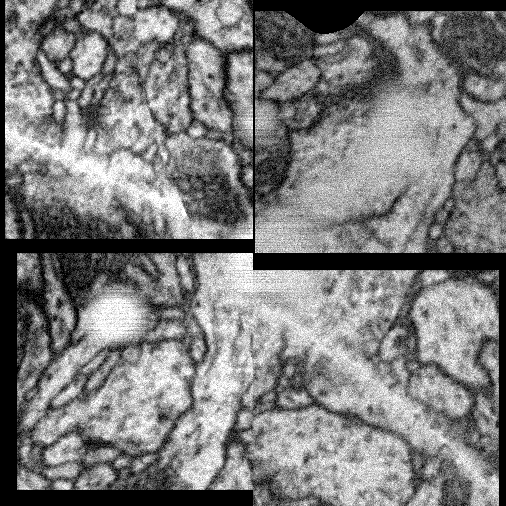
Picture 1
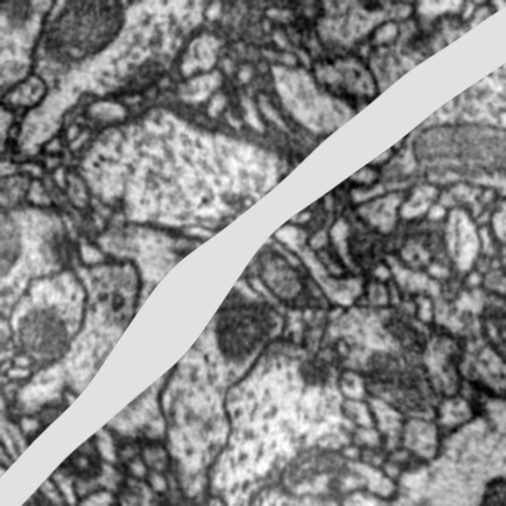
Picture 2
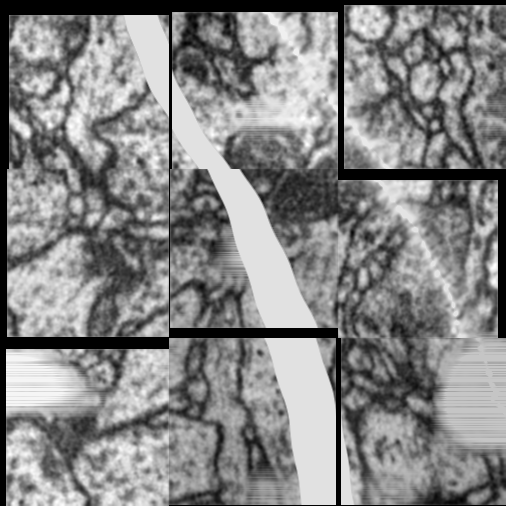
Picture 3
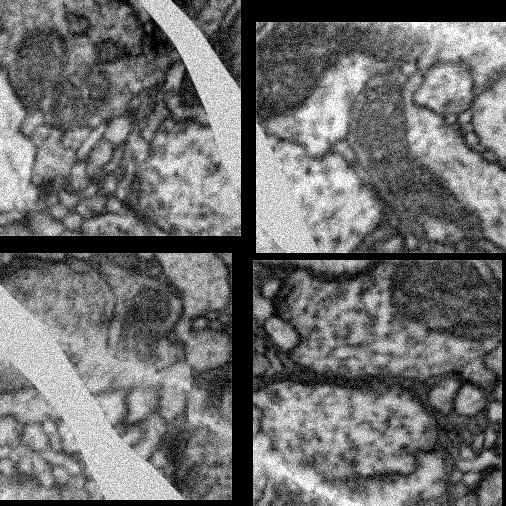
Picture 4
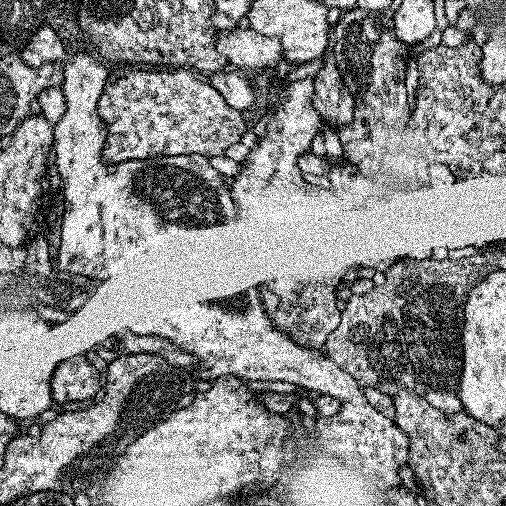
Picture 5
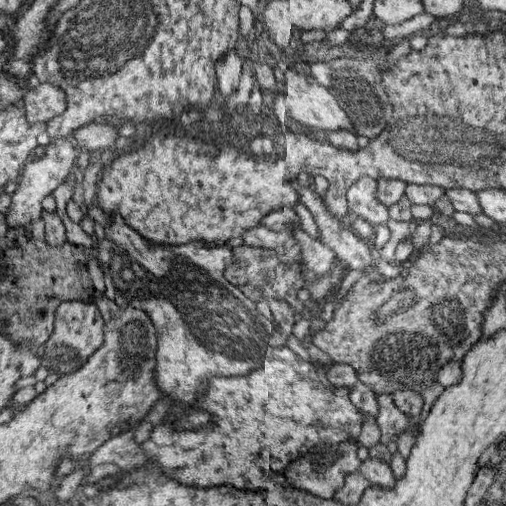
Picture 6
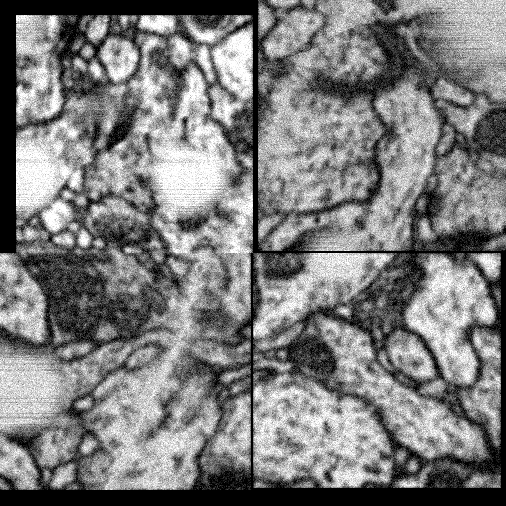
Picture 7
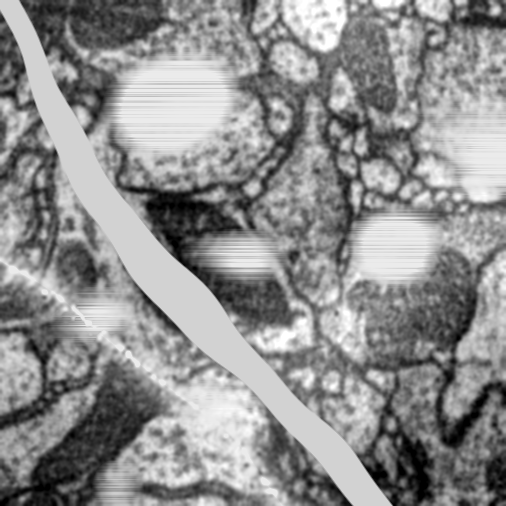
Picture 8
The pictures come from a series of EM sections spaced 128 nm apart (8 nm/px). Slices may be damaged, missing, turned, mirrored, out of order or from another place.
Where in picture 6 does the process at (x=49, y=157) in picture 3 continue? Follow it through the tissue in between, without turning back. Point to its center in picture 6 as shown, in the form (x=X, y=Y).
(x=99, y=137)

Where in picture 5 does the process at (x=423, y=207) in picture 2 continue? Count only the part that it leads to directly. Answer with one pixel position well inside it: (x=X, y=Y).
(x=352, y=190)

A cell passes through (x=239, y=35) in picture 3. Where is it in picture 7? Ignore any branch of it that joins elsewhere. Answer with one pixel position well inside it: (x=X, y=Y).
(x=289, y=36)

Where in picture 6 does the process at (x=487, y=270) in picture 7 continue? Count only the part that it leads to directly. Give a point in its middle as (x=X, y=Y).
(x=137, y=47)

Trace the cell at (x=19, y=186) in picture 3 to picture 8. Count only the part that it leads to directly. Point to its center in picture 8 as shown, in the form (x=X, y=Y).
(x=6, y=216)

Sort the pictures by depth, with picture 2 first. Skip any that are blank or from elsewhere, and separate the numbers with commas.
2, 6, 4, 8, 5, 7, 1, 3

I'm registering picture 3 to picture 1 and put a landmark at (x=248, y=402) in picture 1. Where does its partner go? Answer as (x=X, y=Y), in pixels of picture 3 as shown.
(x=251, y=460)

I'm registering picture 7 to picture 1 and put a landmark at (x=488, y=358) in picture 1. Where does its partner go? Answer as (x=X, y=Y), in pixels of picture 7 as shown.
(x=465, y=327)

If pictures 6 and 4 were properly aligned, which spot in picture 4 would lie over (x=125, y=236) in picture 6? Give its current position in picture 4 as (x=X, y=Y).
(x=405, y=492)

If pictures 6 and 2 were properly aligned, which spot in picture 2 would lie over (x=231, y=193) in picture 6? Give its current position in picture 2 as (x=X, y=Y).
(x=224, y=158)

